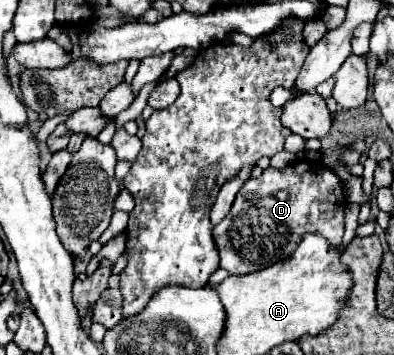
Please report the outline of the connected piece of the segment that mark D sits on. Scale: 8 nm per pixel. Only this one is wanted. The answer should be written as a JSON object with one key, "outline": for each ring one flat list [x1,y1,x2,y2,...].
{"outline":[[298,160,294,164,288,164,282,170,266,168,262,172,262,176,250,178,240,188,230,214,212,232,216,248,220,252,220,268,224,268,236,276,244,276,244,274,268,268,268,266,276,264,278,260,284,260,286,256,290,256,306,232,326,236,330,240,330,244,342,244,344,208,346,208,344,186,342,186,340,178,336,176,336,172,330,170,328,166,324,166,320,162,312,164,308,160]]}

